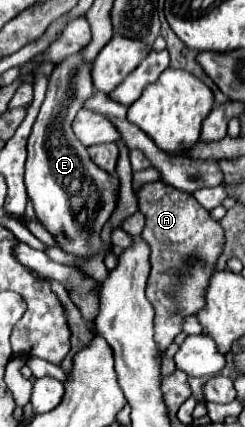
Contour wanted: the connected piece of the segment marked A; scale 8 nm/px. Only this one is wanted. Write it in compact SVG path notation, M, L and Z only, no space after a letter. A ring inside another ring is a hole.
M162 182L144 184L136 192L140 212L146 216L142 238L150 246L150 276L146 284L146 296L156 310L154 330L160 352L164 352L174 338L182 332L186 316L194 316L204 306L206 284L214 272L218 256L224 250L224 228L204 210L192 194L170 188ZM195 257L192 263L187 258Z

